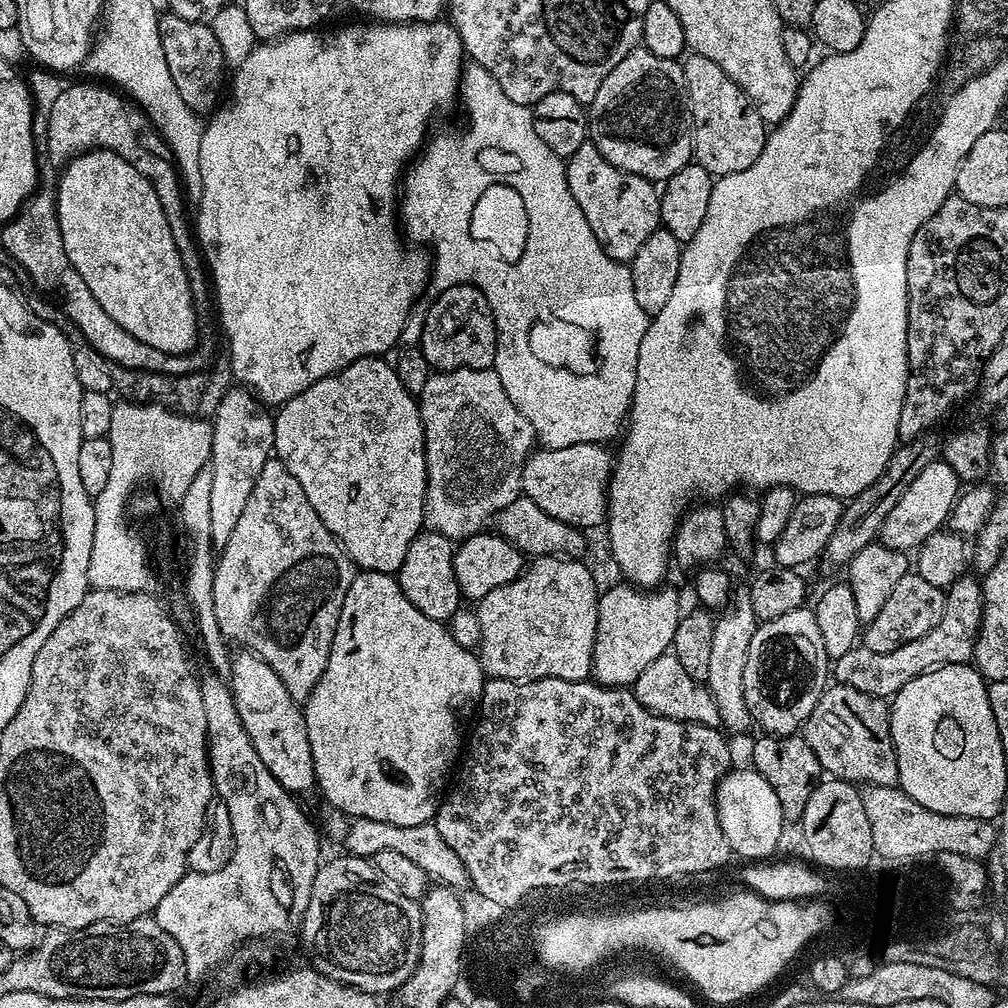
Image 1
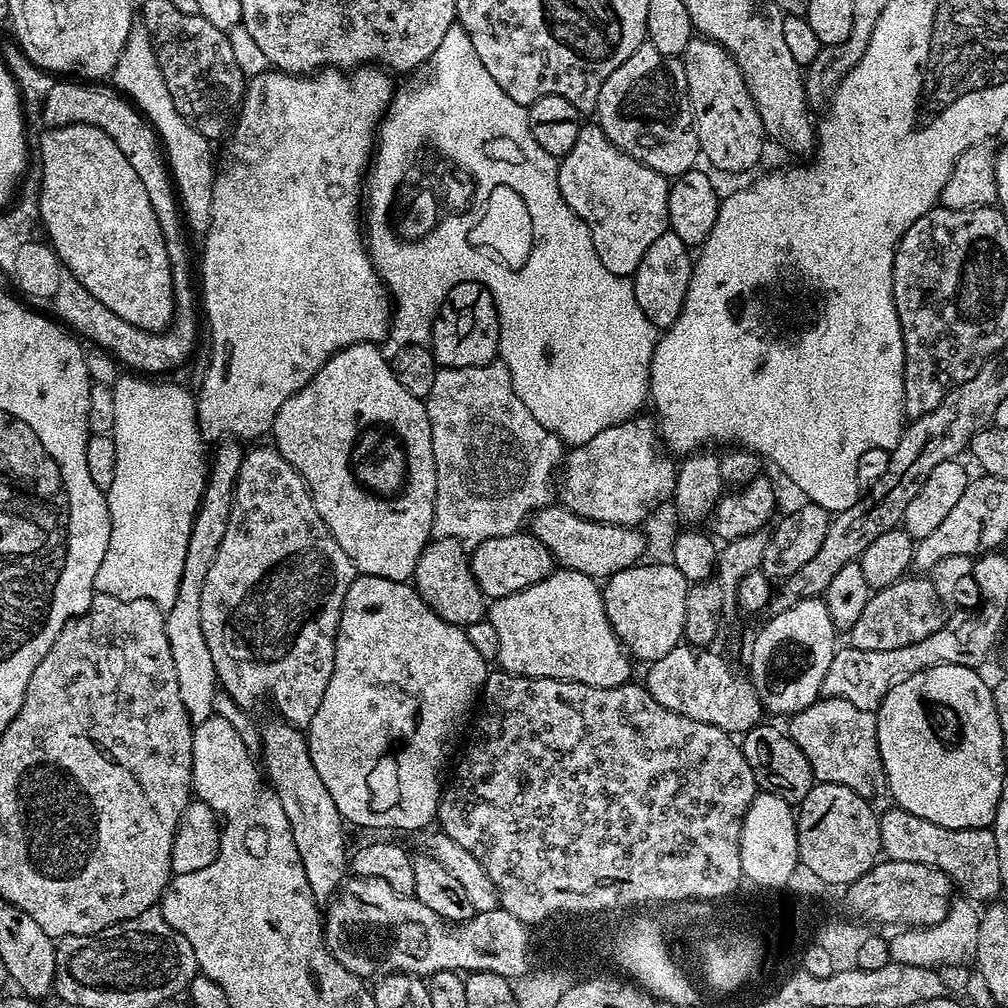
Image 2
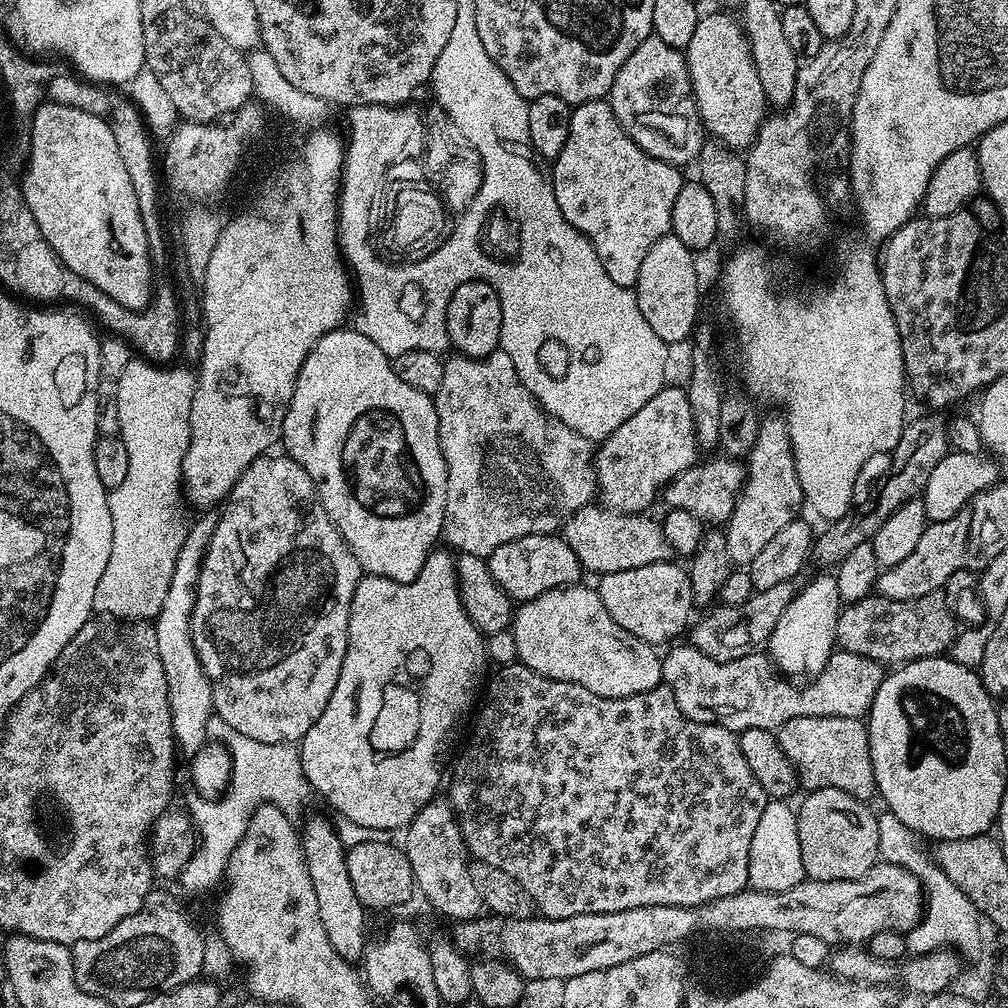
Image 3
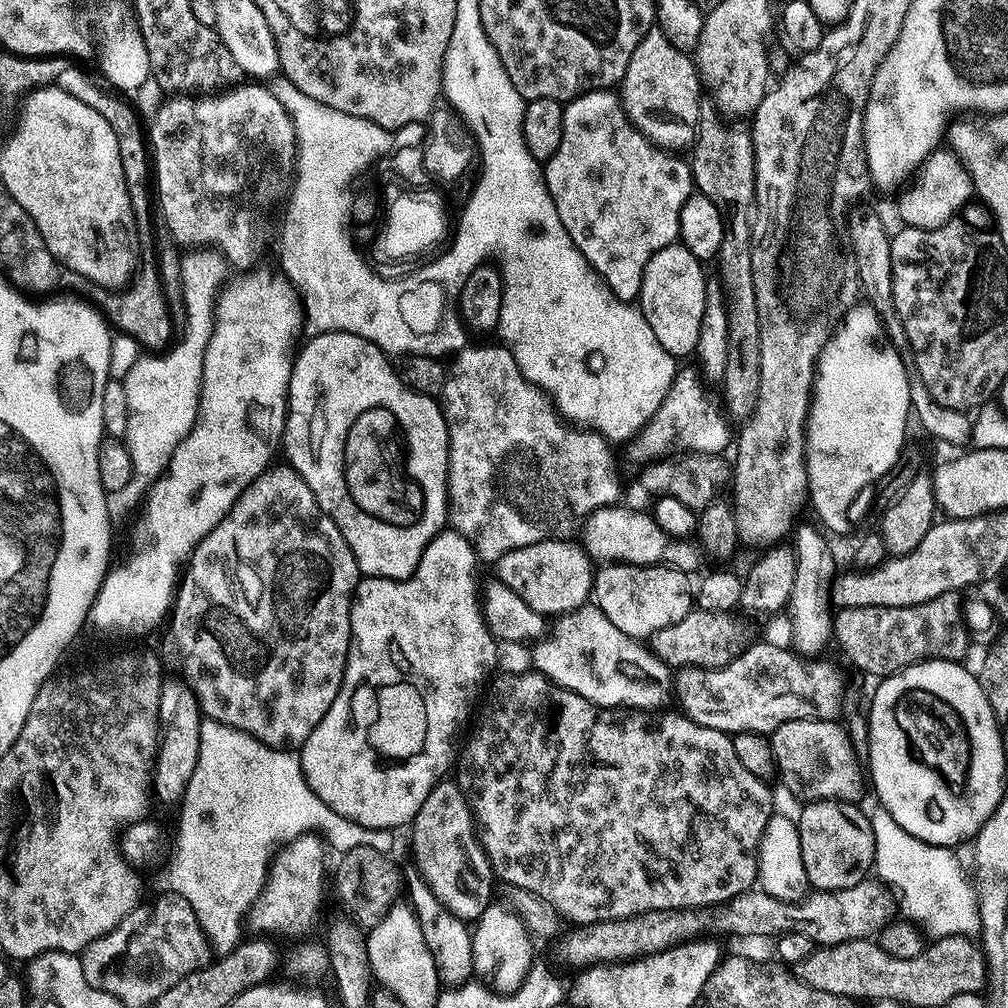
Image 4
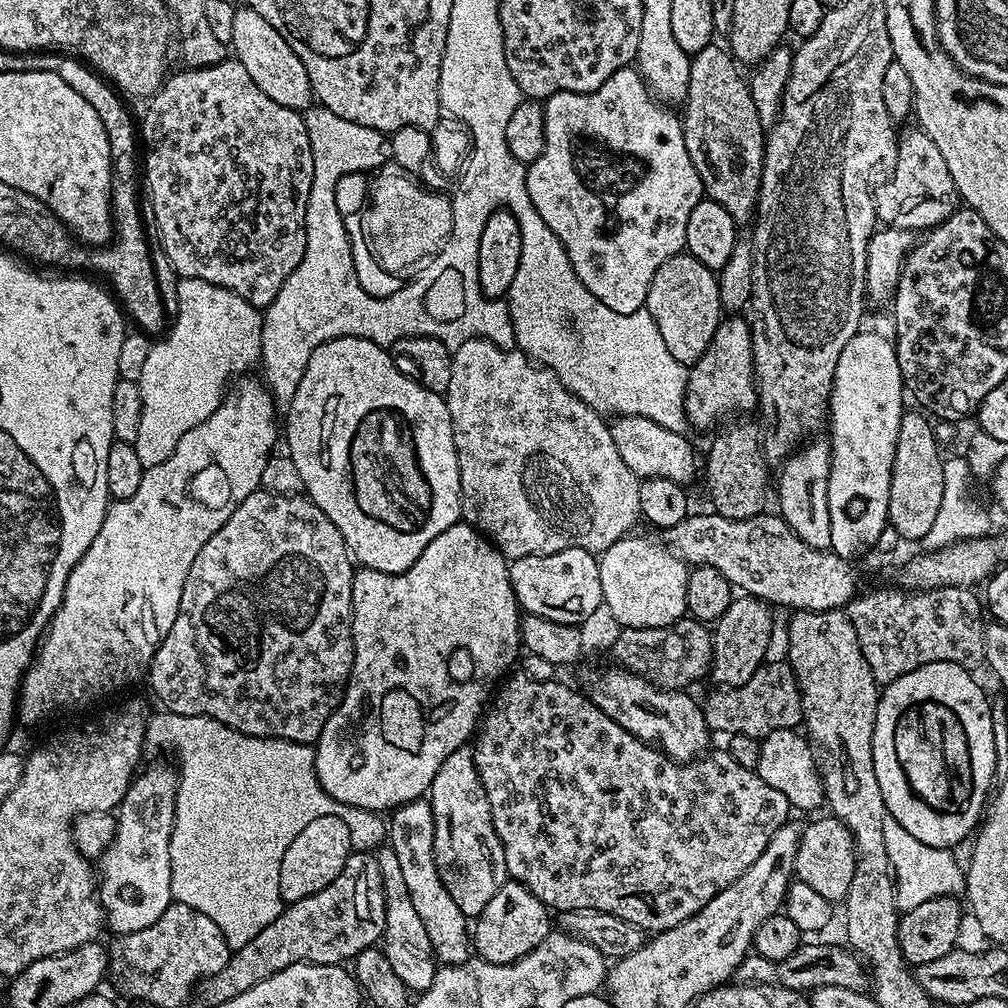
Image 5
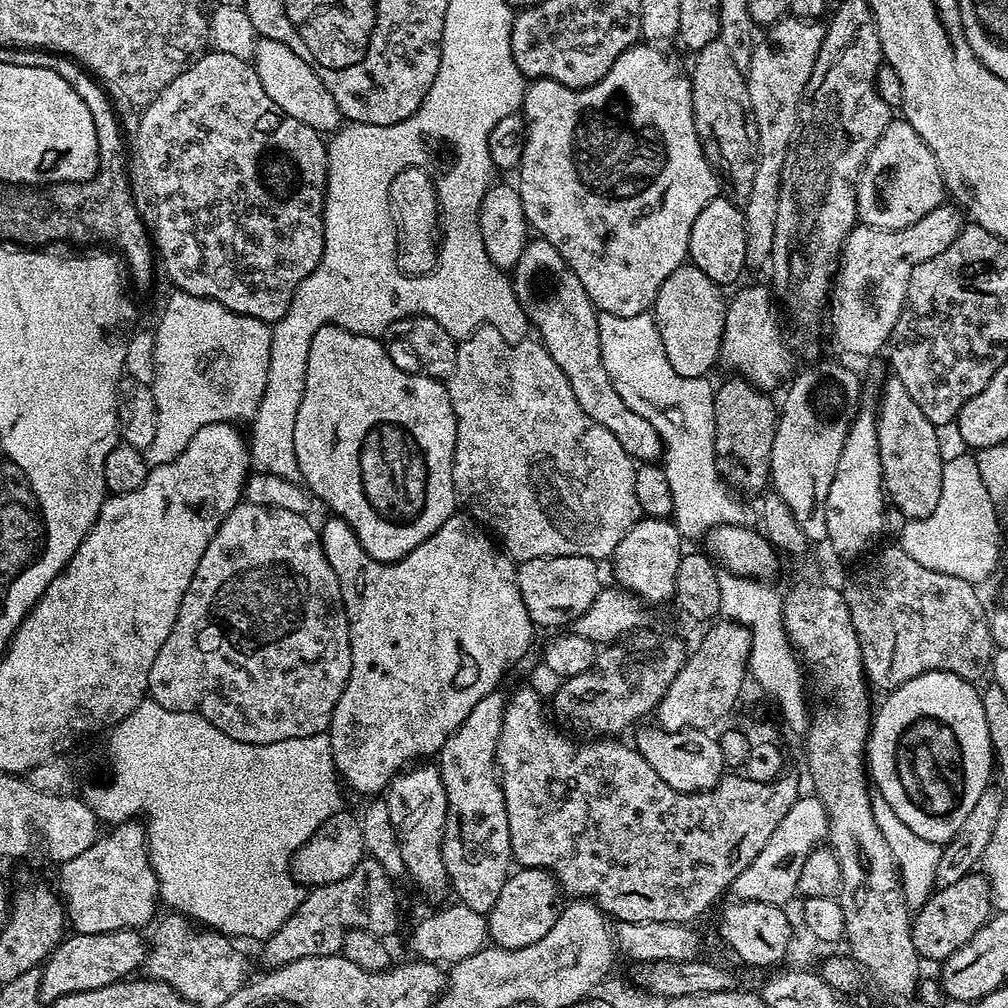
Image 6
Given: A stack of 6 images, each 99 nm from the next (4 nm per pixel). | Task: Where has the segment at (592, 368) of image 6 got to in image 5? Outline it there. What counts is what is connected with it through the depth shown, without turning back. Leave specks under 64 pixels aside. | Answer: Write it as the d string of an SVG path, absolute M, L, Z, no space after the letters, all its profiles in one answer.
M616 416L608 424L610 438L614 438L614 447L618 449L622 462L640 480L650 478L670 478L670 482L691 485L692 479L698 476L698 460L692 444L684 432L675 432L666 426L658 426L650 418L641 416Z

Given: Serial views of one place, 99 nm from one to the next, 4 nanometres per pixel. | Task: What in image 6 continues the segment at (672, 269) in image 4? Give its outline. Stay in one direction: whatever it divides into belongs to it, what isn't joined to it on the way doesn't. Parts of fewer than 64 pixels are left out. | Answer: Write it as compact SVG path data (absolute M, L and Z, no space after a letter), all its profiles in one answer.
M686 262L666 282L662 282L662 290L658 290L658 298L654 305L654 315L658 334L662 338L662 346L666 350L666 358L670 358L670 366L682 374L682 378L707 377L712 367L717 367L720 359L720 343L724 329L724 310L726 296L723 296L721 285L716 284L702 270L698 270L692 263Z

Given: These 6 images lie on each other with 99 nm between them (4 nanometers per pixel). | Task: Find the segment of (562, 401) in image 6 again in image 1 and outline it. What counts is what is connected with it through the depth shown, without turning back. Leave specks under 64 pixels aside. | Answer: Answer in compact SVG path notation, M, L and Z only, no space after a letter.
M495 367L433 371L426 386L422 386L418 393L418 403L426 458L424 528L442 534L447 540L459 542L476 532L485 531L487 520L489 523L506 506L510 506L510 502L520 497L522 466L537 443L536 435L532 423L518 410L518 406L514 406L514 402L510 402L510 394L502 390L502 378L498 378Z

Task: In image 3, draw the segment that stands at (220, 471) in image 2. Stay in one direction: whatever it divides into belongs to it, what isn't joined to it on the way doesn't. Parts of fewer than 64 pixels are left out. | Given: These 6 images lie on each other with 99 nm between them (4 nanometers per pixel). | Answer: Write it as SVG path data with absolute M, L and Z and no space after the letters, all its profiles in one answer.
M205 511L184 533L182 550L178 550L178 562L174 562L174 578L166 590L162 610L158 610L154 627L158 638L158 658L162 658L162 670L166 670L166 686L170 698L170 718L179 755L190 758L209 739L208 720L214 715L212 687L202 670L202 662L194 650L192 641L192 611L196 601L196 587L202 570L210 538L216 529L217 513Z

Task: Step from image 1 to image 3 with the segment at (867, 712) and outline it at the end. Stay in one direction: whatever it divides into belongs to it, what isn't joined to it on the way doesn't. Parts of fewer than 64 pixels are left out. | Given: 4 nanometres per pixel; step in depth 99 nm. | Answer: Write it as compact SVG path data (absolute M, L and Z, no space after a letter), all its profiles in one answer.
M837 716L790 718L790 722L776 732L776 737L786 758L790 758L794 766L801 789L817 792L823 788L833 788L865 802L877 795L868 729L863 719Z

